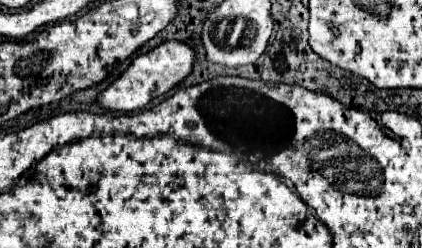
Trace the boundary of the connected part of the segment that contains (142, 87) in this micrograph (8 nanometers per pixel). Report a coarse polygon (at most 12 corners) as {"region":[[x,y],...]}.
{"region":[[164,41],[138,55],[98,103],[142,109],[192,73],[196,51]]}

